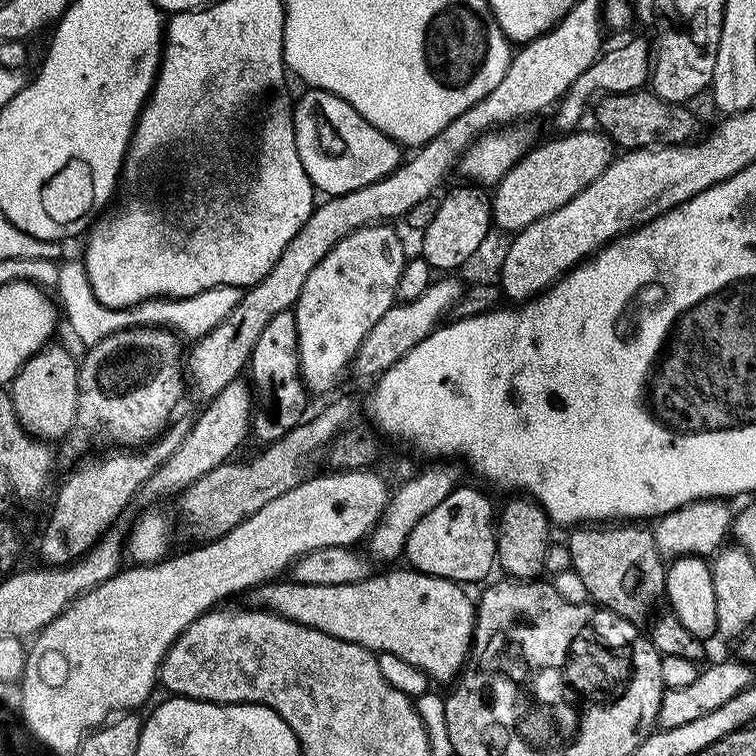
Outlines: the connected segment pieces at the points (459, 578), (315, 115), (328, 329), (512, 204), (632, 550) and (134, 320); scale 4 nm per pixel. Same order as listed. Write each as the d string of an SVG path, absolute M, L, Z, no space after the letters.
M458 486L410 530L402 556L408 559L409 569L443 580L455 580L461 586L487 581L492 568L494 572L497 567L496 524L491 502L476 488Z
M308 88L296 100L290 119L294 126L294 142L298 150L298 158L302 162L302 170L310 178L313 189L317 193L324 192L325 197L341 196L350 190L358 190L362 186L370 186L370 182L378 182L396 171L402 163L401 145L391 140L382 130L370 126L350 102L338 98L321 88Z
M387 223L368 224L343 236L310 270L306 286L296 299L300 374L309 393L328 392L344 376L344 368L356 359L358 346L374 330L374 322L397 303L398 274L402 274L406 253L395 227Z
M582 128L554 136L540 146L533 145L493 189L492 219L495 227L515 234L546 213L565 205L600 177L611 164L614 152L607 135L595 131Z
M608 522L603 526L576 526L569 532L569 565L582 578L589 601L609 608L624 620L647 621L653 615L652 607L664 596L666 571L666 560L660 555L652 528L640 522Z
M81 259L63 261L60 264L59 282L56 287L56 296L64 317L72 332L84 343L84 346L97 344L111 332L120 332L124 328L133 326L155 326L171 330L181 337L199 338L208 335L214 326L218 326L238 306L242 295L239 287L222 285L220 288L208 289L188 299L155 298L144 300L135 307L124 309L110 309L98 302L89 284L87 272Z

